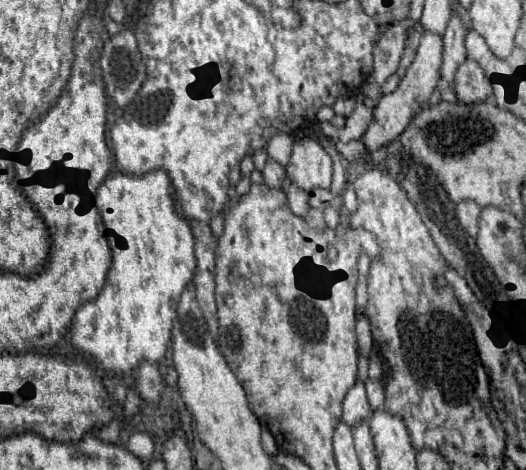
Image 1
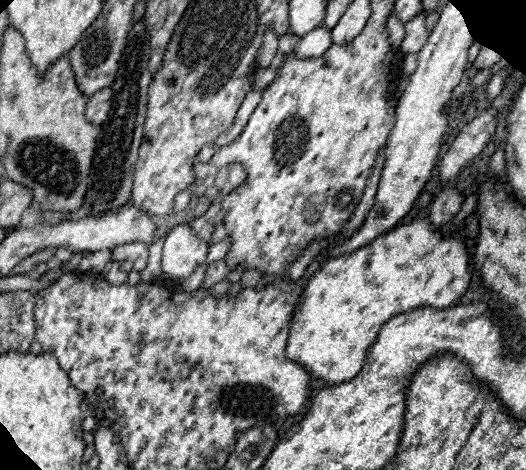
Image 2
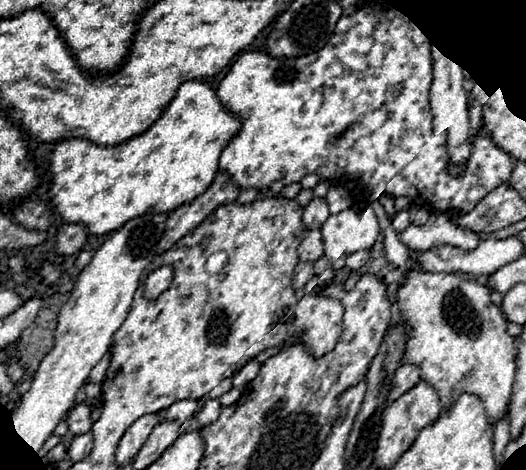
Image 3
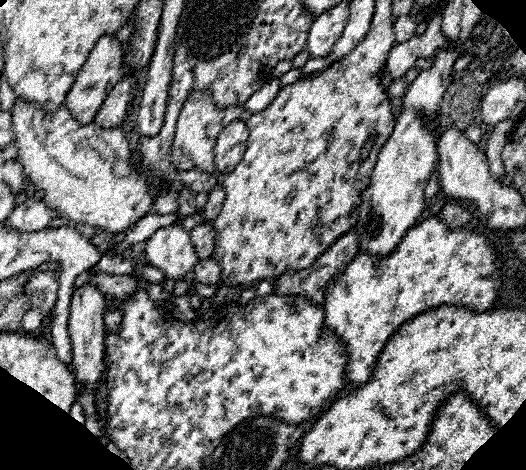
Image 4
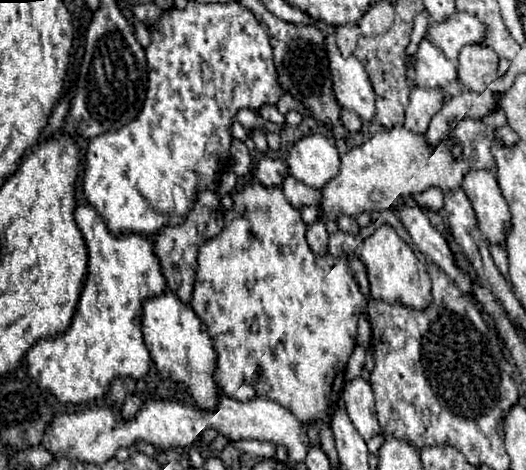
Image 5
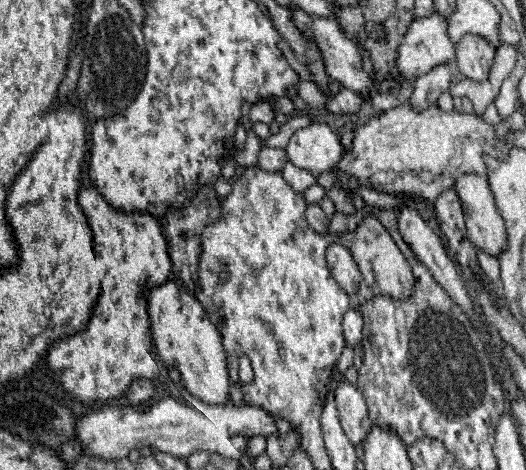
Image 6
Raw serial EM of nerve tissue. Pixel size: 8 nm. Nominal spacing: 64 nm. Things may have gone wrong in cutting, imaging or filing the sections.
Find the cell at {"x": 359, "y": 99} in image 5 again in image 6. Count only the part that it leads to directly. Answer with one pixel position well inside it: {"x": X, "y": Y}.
{"x": 344, "y": 63}

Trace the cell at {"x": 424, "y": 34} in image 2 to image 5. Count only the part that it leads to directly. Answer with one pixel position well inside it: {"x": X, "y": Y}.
{"x": 319, "y": 464}

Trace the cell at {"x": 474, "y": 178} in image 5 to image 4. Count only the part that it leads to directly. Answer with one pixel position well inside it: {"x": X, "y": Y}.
{"x": 103, "y": 69}

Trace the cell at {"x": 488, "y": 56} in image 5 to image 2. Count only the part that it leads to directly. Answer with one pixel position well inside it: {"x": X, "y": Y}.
{"x": 12, "y": 197}

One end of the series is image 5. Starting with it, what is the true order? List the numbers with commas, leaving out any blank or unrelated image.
5, 6, 4, 3, 1, 2

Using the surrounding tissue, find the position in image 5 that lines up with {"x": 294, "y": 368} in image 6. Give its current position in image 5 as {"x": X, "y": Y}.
{"x": 307, "y": 369}

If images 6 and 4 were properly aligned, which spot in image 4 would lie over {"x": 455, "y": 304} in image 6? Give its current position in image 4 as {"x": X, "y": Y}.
{"x": 175, "y": 41}

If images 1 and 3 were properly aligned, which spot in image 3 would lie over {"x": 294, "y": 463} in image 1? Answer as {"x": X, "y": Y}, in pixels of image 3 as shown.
{"x": 95, "y": 404}

